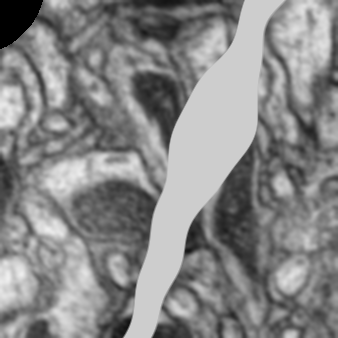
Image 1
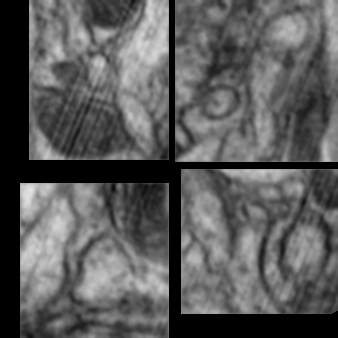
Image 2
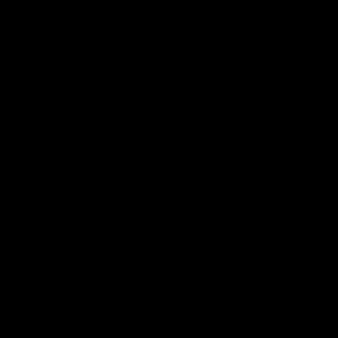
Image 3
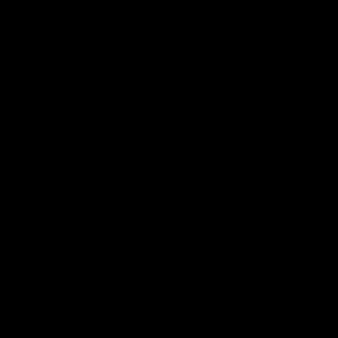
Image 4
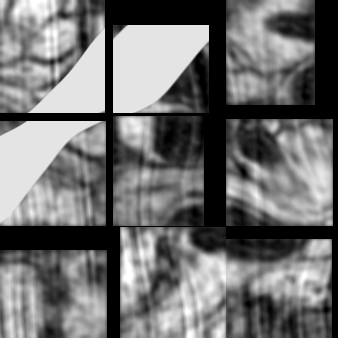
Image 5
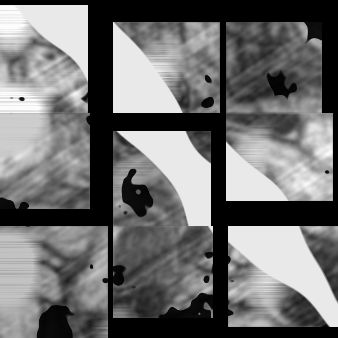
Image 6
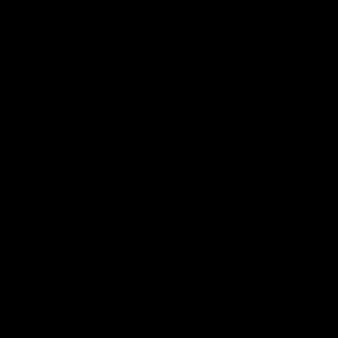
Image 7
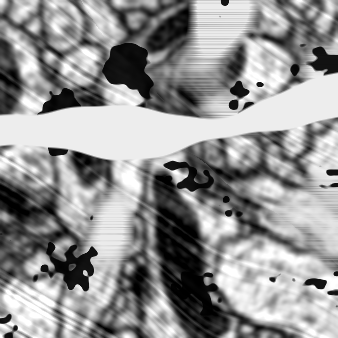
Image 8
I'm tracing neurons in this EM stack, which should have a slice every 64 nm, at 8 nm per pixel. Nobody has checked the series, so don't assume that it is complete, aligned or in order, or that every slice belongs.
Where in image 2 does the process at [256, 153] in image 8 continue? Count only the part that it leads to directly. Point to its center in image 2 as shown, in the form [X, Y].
[249, 237]

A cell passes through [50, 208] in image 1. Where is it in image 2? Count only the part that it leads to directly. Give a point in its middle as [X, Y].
[142, 128]

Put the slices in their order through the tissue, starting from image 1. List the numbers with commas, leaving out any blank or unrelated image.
1, 2, 5, 6, 8

